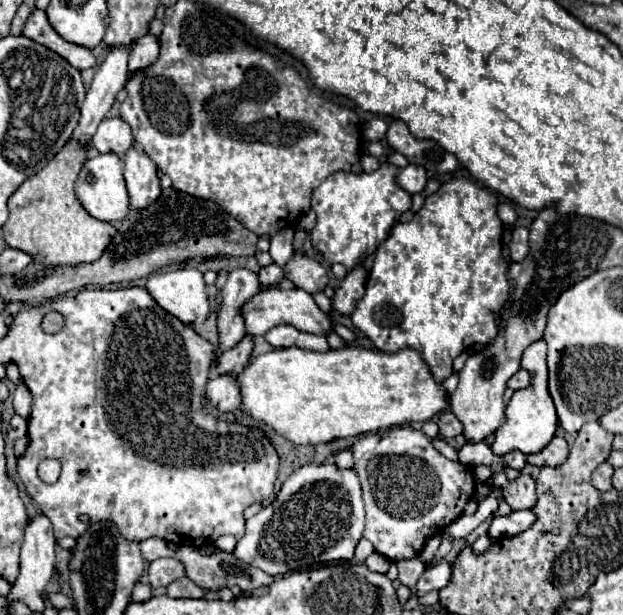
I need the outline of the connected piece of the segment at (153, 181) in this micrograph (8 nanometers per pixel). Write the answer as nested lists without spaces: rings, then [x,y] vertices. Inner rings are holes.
[[[130,147],[124,159],[124,177],[130,195],[130,205],[134,209],[146,209],[160,197],[160,179],[152,159],[138,147]]]

